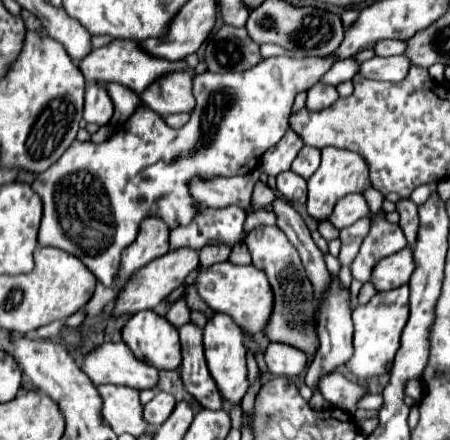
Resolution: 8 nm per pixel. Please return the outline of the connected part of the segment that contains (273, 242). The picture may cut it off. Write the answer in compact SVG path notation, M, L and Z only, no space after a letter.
M258 225L256 229L252 229L244 243L252 255L252 265L268 275L276 293L272 323L268 323L268 339L292 343L292 347L300 347L304 349L304 353L314 355L318 347L318 335L314 327L314 293L304 275L304 267L296 247L288 241L284 231L270 225Z

